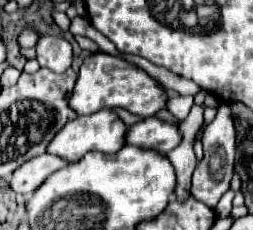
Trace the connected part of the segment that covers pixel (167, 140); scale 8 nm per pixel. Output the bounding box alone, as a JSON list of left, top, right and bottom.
[126,118,182,154]

